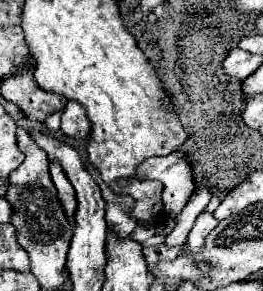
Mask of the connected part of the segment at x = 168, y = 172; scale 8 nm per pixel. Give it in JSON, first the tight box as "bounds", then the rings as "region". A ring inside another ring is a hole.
{"bounds":[136,153,194,217],"region":[[[170,153],[166,157],[150,157],[136,167],[136,179],[156,179],[164,185],[162,202],[168,217],[180,215],[184,205],[194,193],[194,179],[190,165],[182,153]]]}

